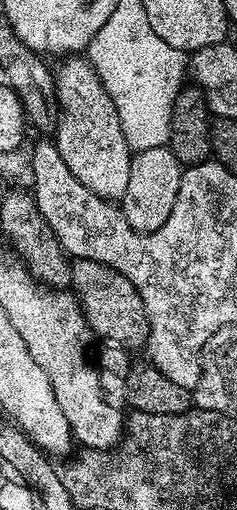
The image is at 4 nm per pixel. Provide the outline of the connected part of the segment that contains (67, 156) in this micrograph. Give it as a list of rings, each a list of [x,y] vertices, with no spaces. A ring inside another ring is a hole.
[[[67,57],[60,63],[63,64],[53,71],[53,99],[57,104],[53,142],[61,153],[61,161],[69,165],[69,173],[73,173],[73,177],[77,177],[77,181],[81,181],[89,193],[95,193],[102,199],[122,200],[125,189],[129,186],[133,152],[125,141],[121,117],[117,117],[113,99],[109,97],[93,65],[86,58]]]

